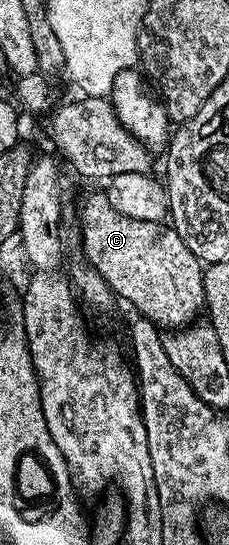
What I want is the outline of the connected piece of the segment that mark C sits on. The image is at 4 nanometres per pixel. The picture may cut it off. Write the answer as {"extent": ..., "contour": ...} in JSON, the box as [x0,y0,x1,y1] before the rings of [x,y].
{"extent":[80,193,205,328],"contour":[[[107,193],[92,194],[80,206],[80,242],[84,245],[83,257],[110,284],[117,299],[125,298],[136,309],[137,315],[146,317],[160,328],[183,328],[197,319],[205,309],[204,272],[199,258],[186,248],[182,236],[164,222],[134,220],[116,210]]]}

